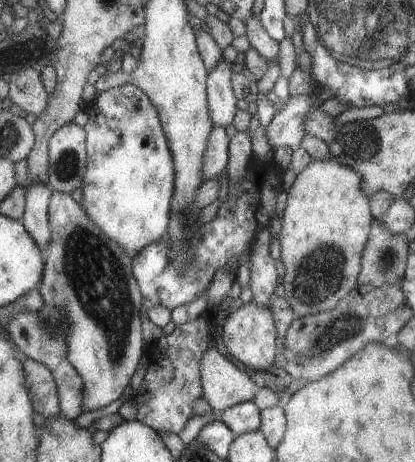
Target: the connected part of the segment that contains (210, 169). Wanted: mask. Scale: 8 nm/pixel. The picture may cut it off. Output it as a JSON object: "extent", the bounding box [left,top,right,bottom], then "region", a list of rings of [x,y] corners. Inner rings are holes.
{"extent":[204,125,230,182],"region":[[[215,125],[210,136],[204,161],[204,182],[227,172],[230,162],[230,140],[225,127]]]}

